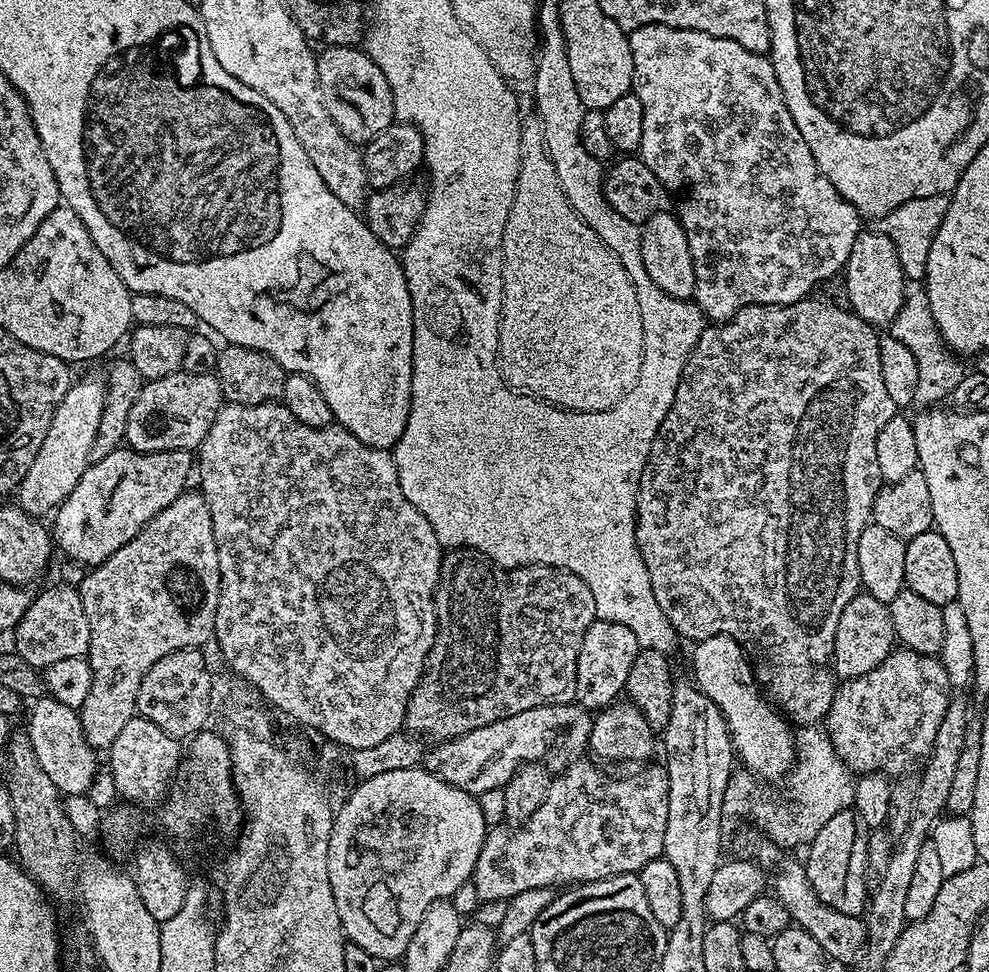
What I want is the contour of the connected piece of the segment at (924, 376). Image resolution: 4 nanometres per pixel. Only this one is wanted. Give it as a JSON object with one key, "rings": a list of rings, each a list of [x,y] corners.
{"rings":[[[912,291],[905,297],[899,314],[888,327],[889,333],[898,339],[911,351],[918,367],[918,384],[913,403],[919,407],[928,408],[949,399],[958,383],[965,374],[965,367],[961,366],[961,359],[947,348],[941,338],[937,322],[934,320],[933,310],[927,292]]]}

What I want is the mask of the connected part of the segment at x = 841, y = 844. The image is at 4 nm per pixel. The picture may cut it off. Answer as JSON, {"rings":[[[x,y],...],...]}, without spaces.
{"rings":[[[845,810],[834,814],[834,818],[830,818],[830,822],[826,822],[822,830],[818,830],[818,834],[806,848],[806,871],[814,894],[823,904],[839,912],[860,914],[865,911],[870,896],[870,889],[864,882],[867,849],[868,832],[855,811]]]}

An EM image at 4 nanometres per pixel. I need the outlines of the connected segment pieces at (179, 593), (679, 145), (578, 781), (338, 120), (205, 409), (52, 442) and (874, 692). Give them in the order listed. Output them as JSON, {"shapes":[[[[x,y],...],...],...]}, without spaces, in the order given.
{"shapes":[[[[196,490],[185,491],[170,506],[162,509],[157,516],[150,518],[150,522],[141,530],[122,550],[110,554],[100,564],[91,569],[92,572],[84,581],[78,584],[82,606],[86,606],[86,622],[90,622],[90,646],[88,647],[88,661],[92,671],[92,681],[90,682],[90,694],[86,694],[86,702],[78,709],[81,720],[82,734],[86,742],[95,750],[107,750],[112,747],[114,738],[118,738],[118,733],[125,728],[126,722],[130,722],[132,716],[137,715],[136,699],[138,698],[139,686],[142,685],[142,678],[146,677],[146,672],[160,658],[165,658],[166,654],[182,650],[183,648],[197,648],[204,646],[204,643],[213,639],[216,631],[216,611],[218,610],[218,594],[220,593],[220,571],[218,570],[218,546],[214,542],[214,526],[212,525],[212,515],[206,506],[203,495]]],[[[651,24],[650,26],[631,29],[628,32],[628,45],[630,46],[630,54],[634,58],[632,91],[636,93],[638,102],[642,102],[642,142],[640,143],[638,155],[640,159],[646,162],[646,166],[650,166],[650,170],[654,170],[654,174],[658,174],[658,182],[662,182],[662,186],[666,186],[669,193],[676,199],[674,208],[680,217],[680,225],[686,230],[686,238],[690,242],[690,258],[694,258],[694,274],[696,275],[694,302],[696,305],[703,310],[705,317],[709,321],[723,322],[729,320],[734,314],[738,314],[738,310],[742,310],[751,304],[793,304],[811,297],[813,295],[812,287],[815,284],[820,284],[823,280],[830,279],[836,271],[839,273],[845,267],[850,258],[854,240],[858,238],[862,231],[862,225],[860,225],[862,217],[858,210],[854,210],[854,206],[850,206],[850,202],[846,202],[846,198],[842,198],[842,194],[838,194],[838,190],[834,190],[830,178],[826,178],[826,174],[822,174],[818,170],[818,166],[814,162],[814,154],[810,154],[810,146],[806,146],[806,138],[802,138],[802,134],[798,134],[798,126],[794,126],[794,118],[790,118],[790,110],[786,106],[786,98],[782,98],[782,86],[778,86],[778,78],[774,74],[774,66],[771,59],[767,55],[759,56],[750,50],[746,50],[746,46],[742,46],[730,38],[714,38],[714,34],[702,34],[698,30],[686,30],[685,28],[662,26],[661,24]]],[[[577,758],[571,761],[553,779],[542,806],[538,806],[538,810],[534,810],[528,820],[519,826],[497,824],[485,831],[484,845],[478,854],[478,862],[471,878],[477,888],[478,900],[508,900],[514,894],[522,894],[522,890],[552,888],[556,884],[575,886],[605,880],[611,876],[638,874],[644,869],[646,862],[661,859],[668,817],[668,770],[657,764],[649,763],[636,770],[641,772],[615,780],[614,777],[599,772],[591,759]]],[[[334,44],[325,47],[323,51],[316,57],[316,65],[326,110],[334,126],[338,126],[338,130],[342,130],[350,142],[357,146],[369,144],[396,120],[390,82],[386,82],[386,74],[378,70],[363,47]]],[[[181,370],[166,378],[149,380],[130,409],[124,444],[136,452],[199,449],[224,403],[224,391],[214,374],[190,374]]],[[[94,377],[85,380],[77,379],[72,389],[58,402],[58,410],[54,410],[54,418],[50,418],[50,430],[46,430],[46,438],[42,438],[42,446],[30,470],[26,470],[26,478],[22,478],[20,487],[14,496],[18,507],[29,515],[44,518],[44,515],[55,513],[61,502],[78,486],[78,478],[87,470],[92,454],[92,447],[98,434],[100,419],[104,413],[104,397],[106,388]]],[[[900,646],[874,670],[837,687],[826,717],[826,731],[849,772],[882,772],[896,778],[907,773],[916,759],[932,753],[938,725],[954,695],[946,664],[945,668],[936,656],[920,656]]]]}

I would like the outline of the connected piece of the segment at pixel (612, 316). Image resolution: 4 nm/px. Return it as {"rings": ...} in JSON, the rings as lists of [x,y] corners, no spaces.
{"rings":[[[528,136],[528,144],[524,144],[524,168],[518,166],[518,182],[514,190],[514,202],[510,206],[510,214],[506,218],[506,230],[502,238],[502,258],[504,269],[504,301],[500,311],[500,354],[498,363],[501,373],[509,385],[523,390],[527,395],[554,404],[570,412],[601,412],[614,407],[627,392],[636,387],[642,358],[644,357],[644,339],[642,338],[642,314],[638,314],[638,294],[634,290],[634,282],[630,274],[626,274],[626,266],[607,246],[586,226],[586,222],[576,213],[572,200],[564,193],[565,181],[556,169],[556,160],[548,153],[546,136]]]}

